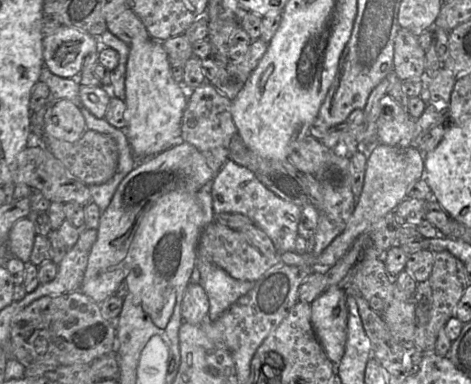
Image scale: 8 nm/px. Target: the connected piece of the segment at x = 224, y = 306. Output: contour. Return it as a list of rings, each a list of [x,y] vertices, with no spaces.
[[[197,248],[197,266],[201,274],[201,286],[205,289],[209,299],[208,317],[211,321],[220,317],[235,301],[248,293],[255,282],[242,281],[231,277],[226,271],[214,265],[203,256],[198,255]]]

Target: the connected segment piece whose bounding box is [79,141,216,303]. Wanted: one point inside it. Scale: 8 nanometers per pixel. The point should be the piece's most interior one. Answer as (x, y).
(182, 167)

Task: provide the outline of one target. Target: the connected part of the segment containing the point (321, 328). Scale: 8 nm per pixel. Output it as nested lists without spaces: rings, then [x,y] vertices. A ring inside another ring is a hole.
[[[338,285],[331,286],[310,305],[315,335],[328,358],[338,364],[344,355],[347,339],[345,292]]]

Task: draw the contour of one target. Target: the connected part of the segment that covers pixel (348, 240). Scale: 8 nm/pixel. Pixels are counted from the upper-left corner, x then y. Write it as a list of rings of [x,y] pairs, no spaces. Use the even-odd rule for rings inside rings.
[[[377,144],[368,156],[363,188],[344,230],[332,240],[320,255],[310,255],[307,251],[304,254],[280,252],[281,262],[289,266],[309,266],[314,269],[328,269],[333,266],[345,255],[360,234],[385,214],[393,211],[405,199],[408,188],[424,173],[424,156],[415,147]]]

